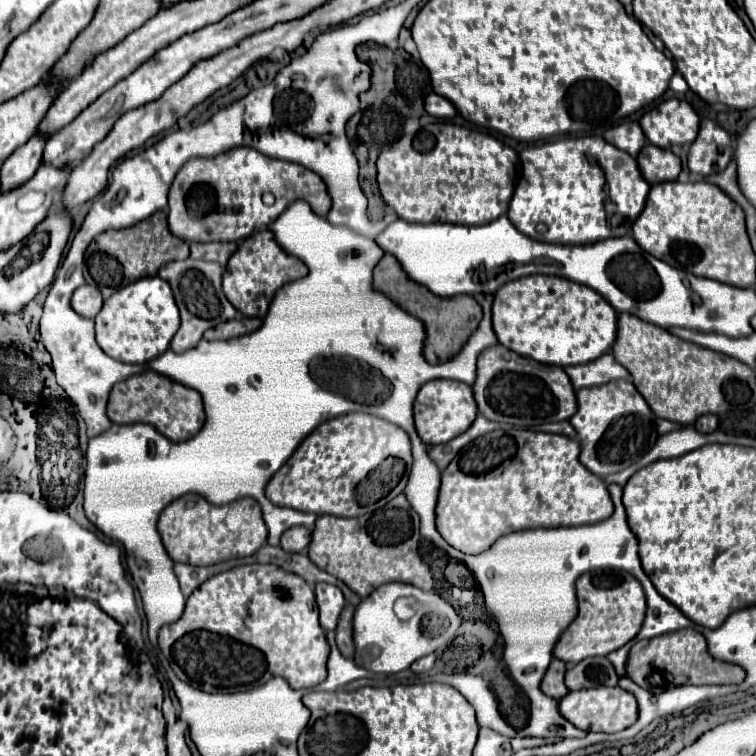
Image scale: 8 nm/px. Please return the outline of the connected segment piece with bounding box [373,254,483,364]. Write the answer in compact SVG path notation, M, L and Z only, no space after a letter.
M385 254L379 264L373 270L373 288L381 294L385 294L387 298L391 298L397 306L401 306L405 312L413 314L415 318L419 318L425 326L425 348L423 348L423 356L427 362L431 364L439 364L439 362L447 362L451 356L455 356L463 344L467 342L467 338L473 334L473 330L477 328L483 312L481 306L475 302L473 296L455 296L455 298L439 298L435 294L431 294L427 288L423 288L421 284L415 284L407 278L407 274L401 270L399 262L391 256Z

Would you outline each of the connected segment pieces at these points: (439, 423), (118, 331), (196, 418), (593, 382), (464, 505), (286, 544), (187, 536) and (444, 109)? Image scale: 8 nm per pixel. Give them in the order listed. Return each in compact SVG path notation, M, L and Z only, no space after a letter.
M431 380L421 386L415 404L413 404L413 418L415 418L415 428L423 444L433 446L433 444L443 444L453 440L455 436L463 434L475 420L477 416L477 404L473 400L473 390L471 386L457 382L457 380Z
M159 276L141 278L123 290L117 290L109 300L105 300L101 312L95 316L97 344L105 354L127 364L145 364L161 356L175 332L179 330L179 310L173 292L165 280Z
M147 370L143 374L131 376L111 390L109 404L107 404L107 416L115 424L151 424L157 432L167 436L173 442L183 442L195 436L203 424L205 424L205 412L201 394L185 388L153 370Z
M607 352L603 358L595 360L595 362L587 362L587 364L579 364L579 366L571 366L565 368L565 372L571 378L571 384L575 390L587 388L587 386L599 386L599 384L607 384L611 380L619 380L619 378L629 378L627 368L623 368L611 352Z
M517 418L517 424L520 426L518 430L505 430L517 442L517 454L513 458L505 460L485 474L465 474L459 470L457 460L453 460L441 474L435 524L447 544L465 554L479 554L503 534L511 534L517 530L595 524L607 520L613 514L613 502L609 498L605 482L587 468L583 468L583 464L579 462L579 442L565 435L535 431L533 428L538 425L537 422L533 424L527 418Z
M293 526L283 532L281 548L285 552L305 552L311 542L311 530L305 526Z
M187 494L187 496L181 496L179 500L171 502L161 512L157 528L159 528L159 534L161 534L161 540L163 540L167 554L175 562L185 562L185 564L193 564L193 566L211 566L211 564L223 562L227 558L251 556L267 540L267 528L265 528L265 522L261 518L261 508L253 498L241 498L241 500L225 504L225 506L213 506L199 494Z
M433 92L425 98L425 110L431 116L437 116L437 118L451 118L451 116L455 116L455 108L451 106L451 102L445 100L439 94L433 94Z

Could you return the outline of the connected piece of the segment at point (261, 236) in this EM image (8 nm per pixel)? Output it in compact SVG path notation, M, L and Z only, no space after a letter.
M261 230L243 240L237 252L229 258L227 270L223 274L223 292L241 314L245 314L246 317L265 318L275 292L287 282L305 278L307 272L309 270L301 260L283 252L283 248L275 242L271 230Z

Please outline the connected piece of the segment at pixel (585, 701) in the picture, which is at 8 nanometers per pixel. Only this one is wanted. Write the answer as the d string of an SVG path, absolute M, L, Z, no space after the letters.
M603 686L603 688L589 688L589 690L575 690L567 692L559 704L559 714L569 720L573 726L585 732L619 732L619 730L601 730L601 728L629 728L637 720L637 702L633 694L625 692L623 688Z

